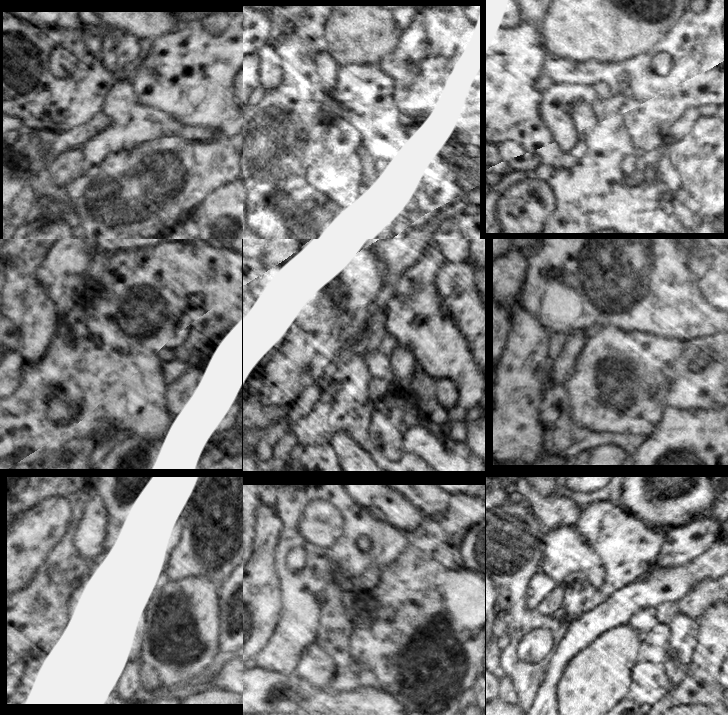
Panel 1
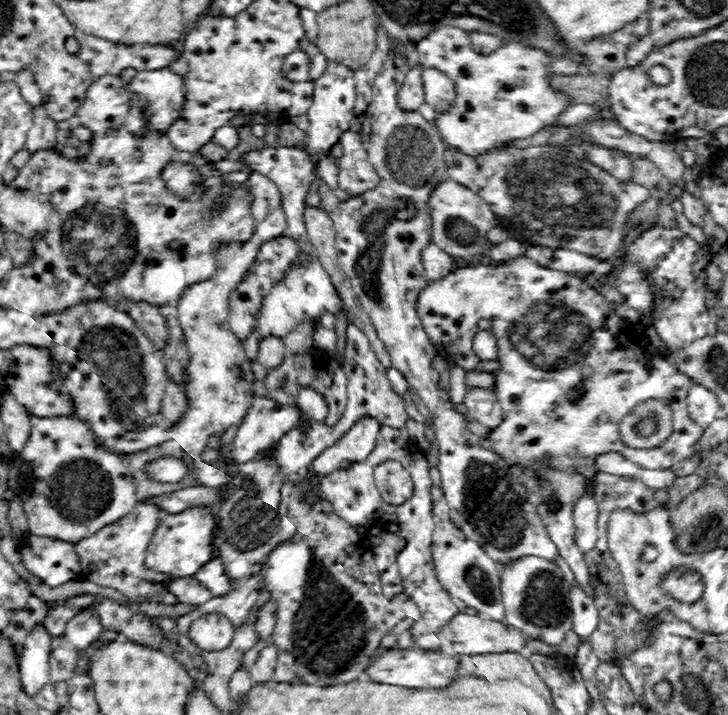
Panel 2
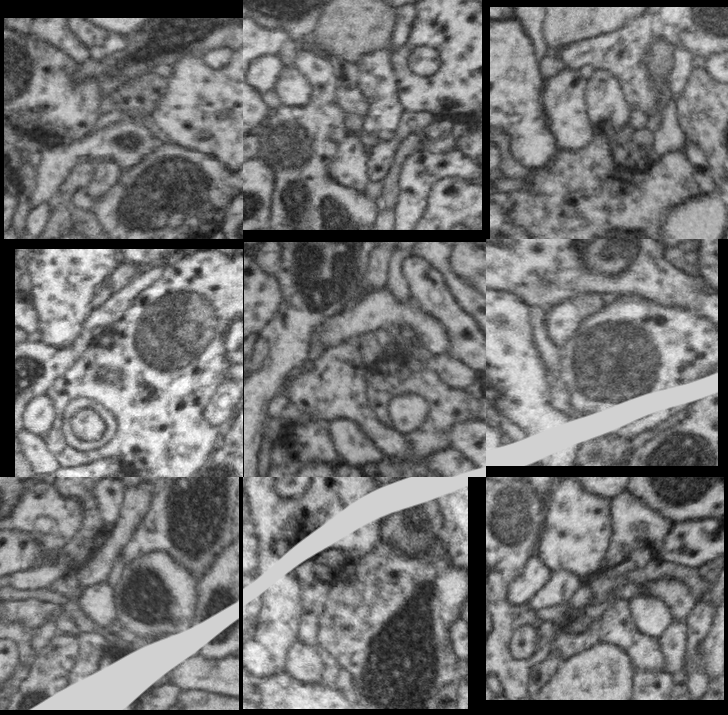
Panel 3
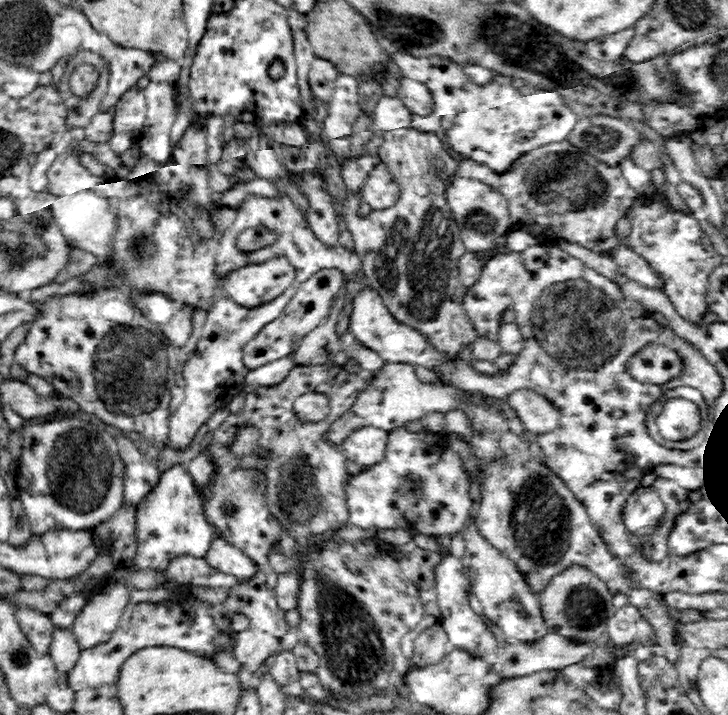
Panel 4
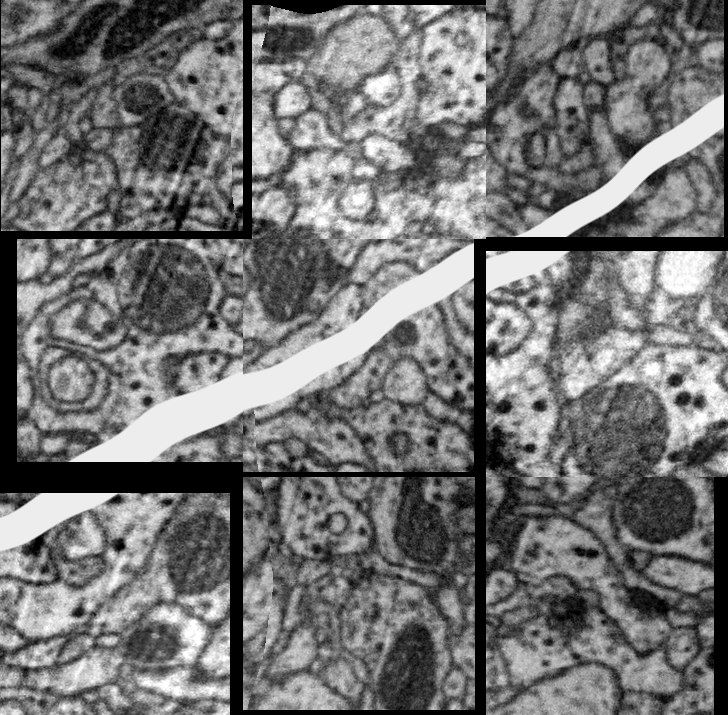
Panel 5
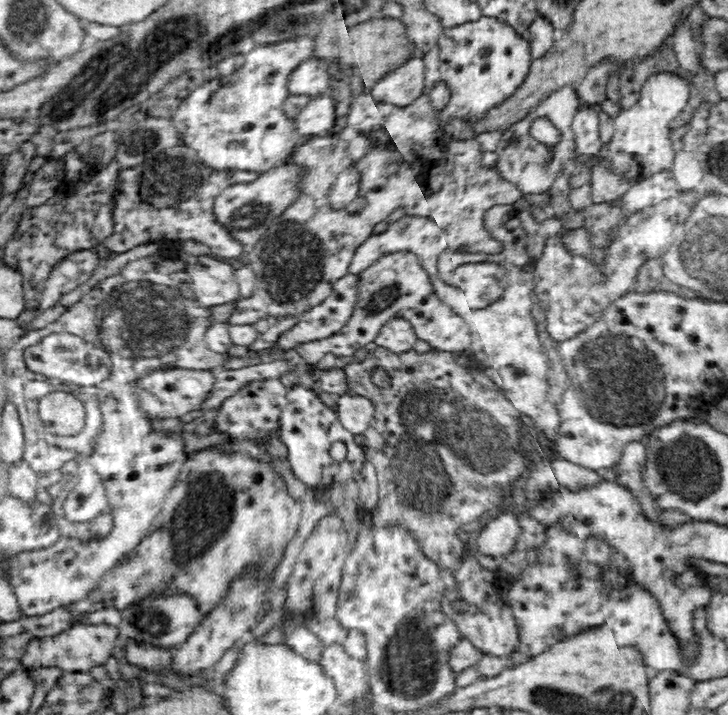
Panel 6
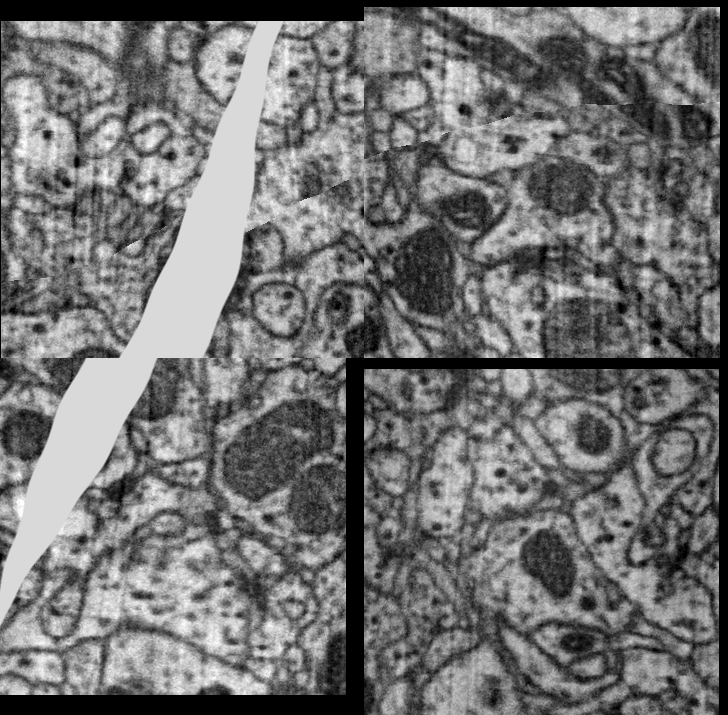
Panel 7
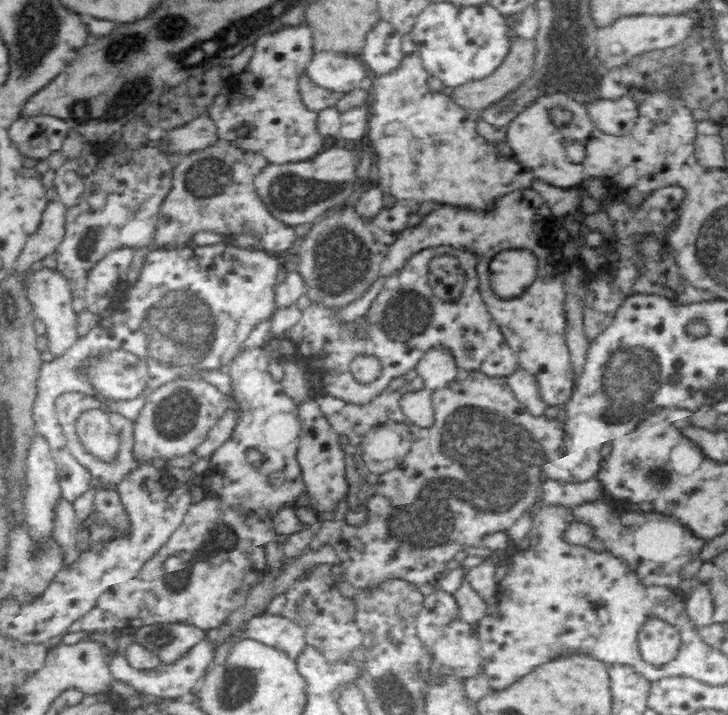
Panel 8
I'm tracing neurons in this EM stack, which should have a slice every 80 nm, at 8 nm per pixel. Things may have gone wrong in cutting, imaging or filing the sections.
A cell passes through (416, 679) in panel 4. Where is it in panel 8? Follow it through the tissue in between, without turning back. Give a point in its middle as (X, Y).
(254, 698)

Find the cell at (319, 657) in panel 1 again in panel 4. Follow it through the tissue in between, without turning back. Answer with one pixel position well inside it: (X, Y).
(433, 644)

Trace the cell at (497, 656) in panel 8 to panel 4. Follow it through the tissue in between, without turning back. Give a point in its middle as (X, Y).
(185, 622)

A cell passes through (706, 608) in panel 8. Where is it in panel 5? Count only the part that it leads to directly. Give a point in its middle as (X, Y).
(680, 648)

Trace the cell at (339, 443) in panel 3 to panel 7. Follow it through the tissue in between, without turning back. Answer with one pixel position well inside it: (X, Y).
(391, 470)

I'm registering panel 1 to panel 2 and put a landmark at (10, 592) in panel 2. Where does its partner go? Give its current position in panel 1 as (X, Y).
(721, 576)

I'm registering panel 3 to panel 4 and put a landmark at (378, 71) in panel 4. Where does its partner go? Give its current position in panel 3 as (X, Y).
(310, 50)

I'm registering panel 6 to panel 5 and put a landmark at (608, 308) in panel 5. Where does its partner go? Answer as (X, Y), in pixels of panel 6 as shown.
(580, 265)

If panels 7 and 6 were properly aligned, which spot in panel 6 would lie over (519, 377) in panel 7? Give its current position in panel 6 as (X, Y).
(218, 343)

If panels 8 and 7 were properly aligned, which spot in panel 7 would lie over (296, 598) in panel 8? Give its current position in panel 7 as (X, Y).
(439, 606)

